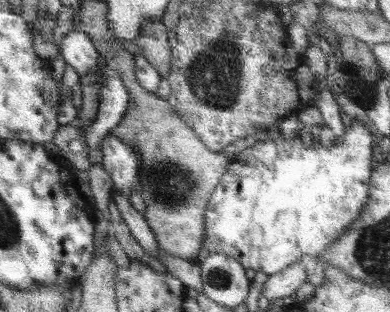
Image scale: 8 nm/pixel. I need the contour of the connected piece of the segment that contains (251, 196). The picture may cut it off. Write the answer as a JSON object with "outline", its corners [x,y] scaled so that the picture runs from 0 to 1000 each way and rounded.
{"outline":[[[903,381],[900,394],[897,404],[885,407],[882,436],[862,442],[856,462],[841,468],[810,458],[800,471],[779,471],[769,439],[754,446],[715,439],[708,449],[659,452],[651,468],[638,468],[615,490],[600,494],[590,542],[562,583],[549,625],[541,628],[538,663],[528,676],[528,769],[521,772],[518,792],[523,804],[533,804],[538,814],[549,808],[577,811],[613,837],[628,859],[646,859],[656,872],[682,875],[687,885],[713,875],[759,840],[772,840],[769,830],[779,817],[821,821],[859,766],[877,756],[910,715],[910,702],[931,676],[933,654],[938,654],[938,638],[946,628],[944,574],[951,574],[949,561],[954,561],[949,510],[954,510],[954,465],[959,458],[954,458],[954,433],[949,433],[944,407],[928,388]]]}

